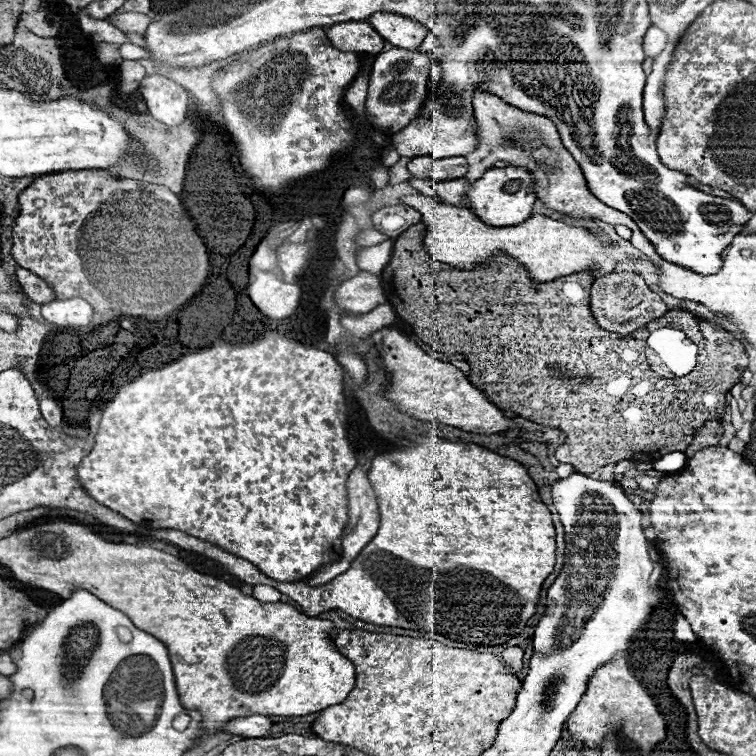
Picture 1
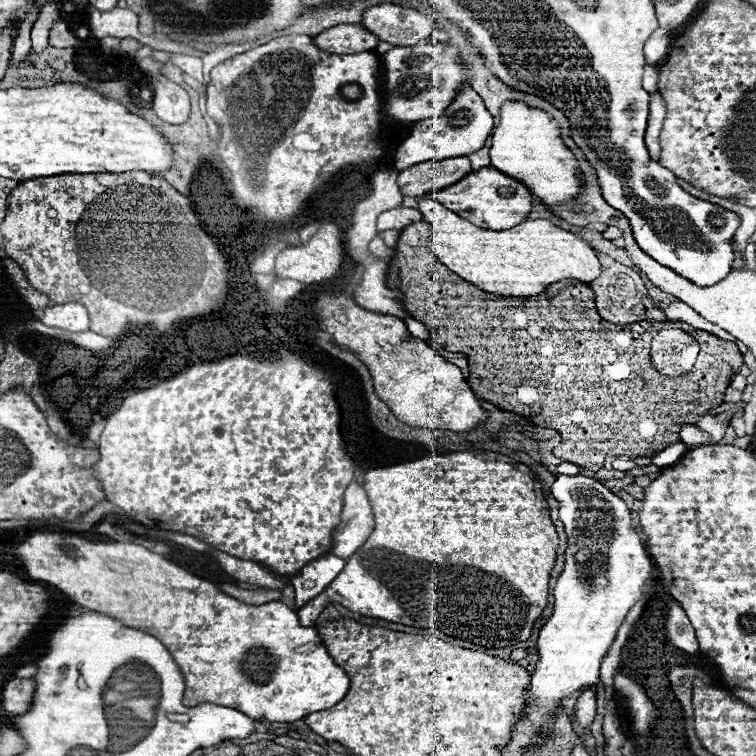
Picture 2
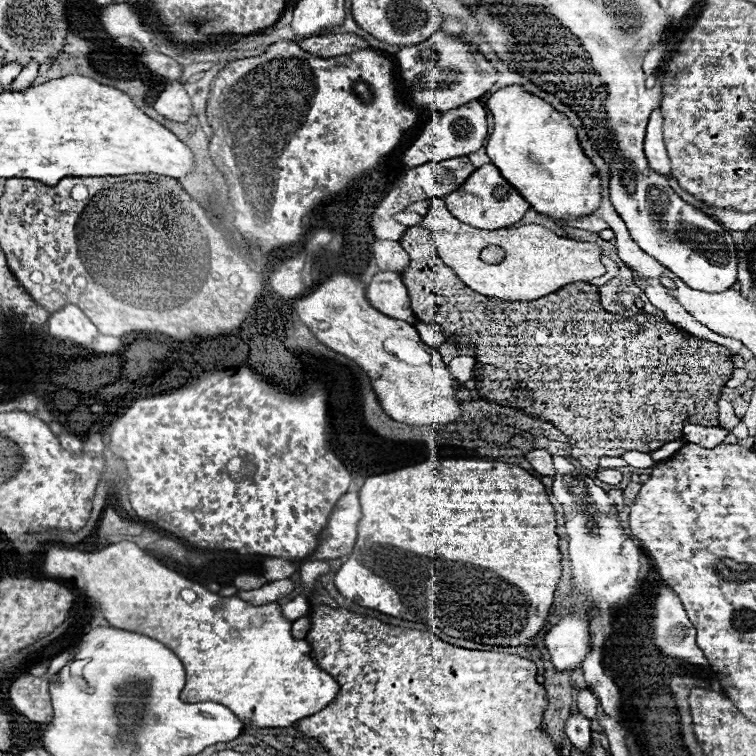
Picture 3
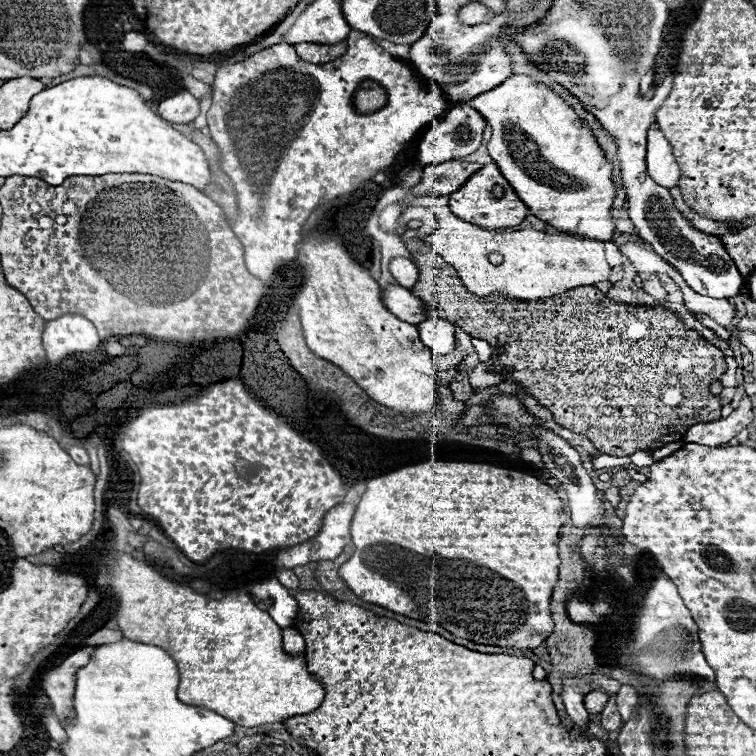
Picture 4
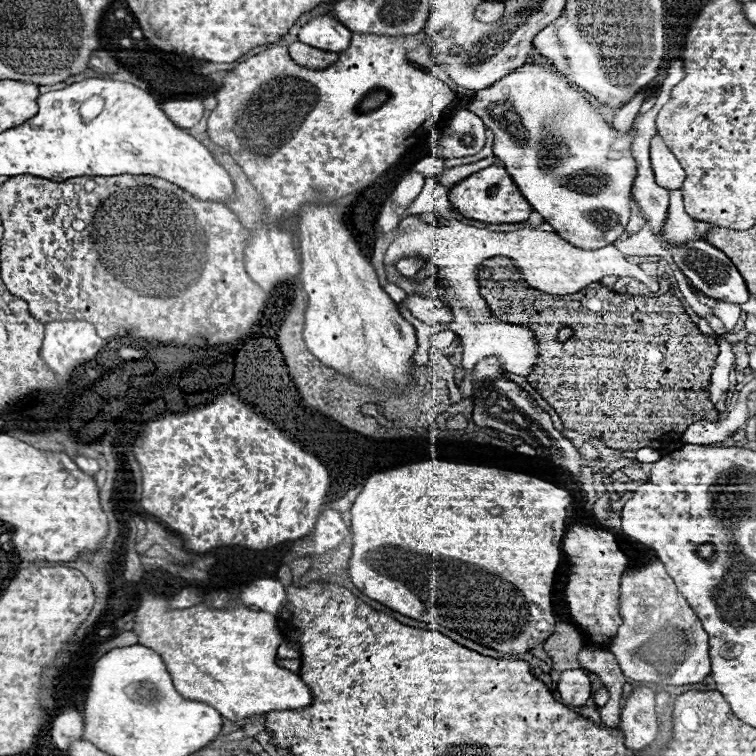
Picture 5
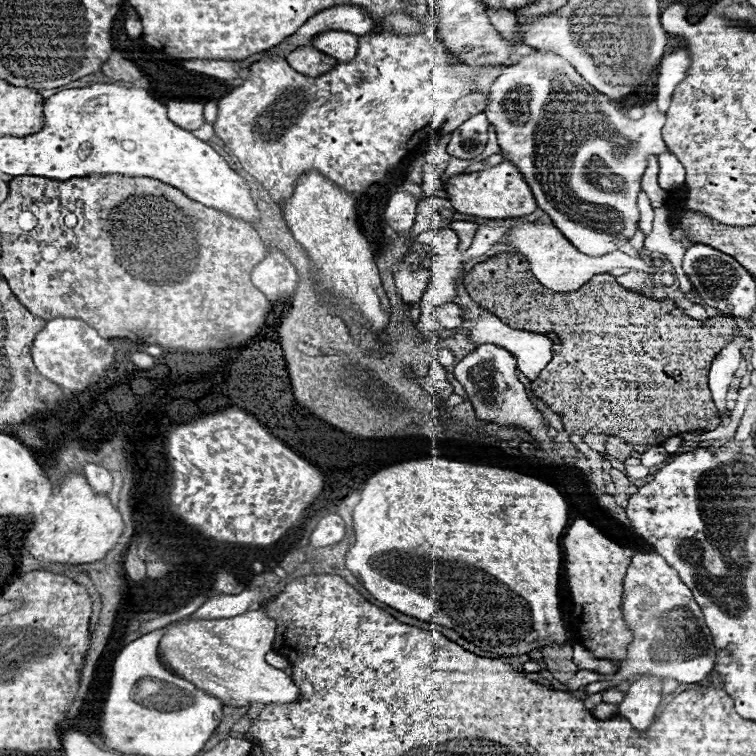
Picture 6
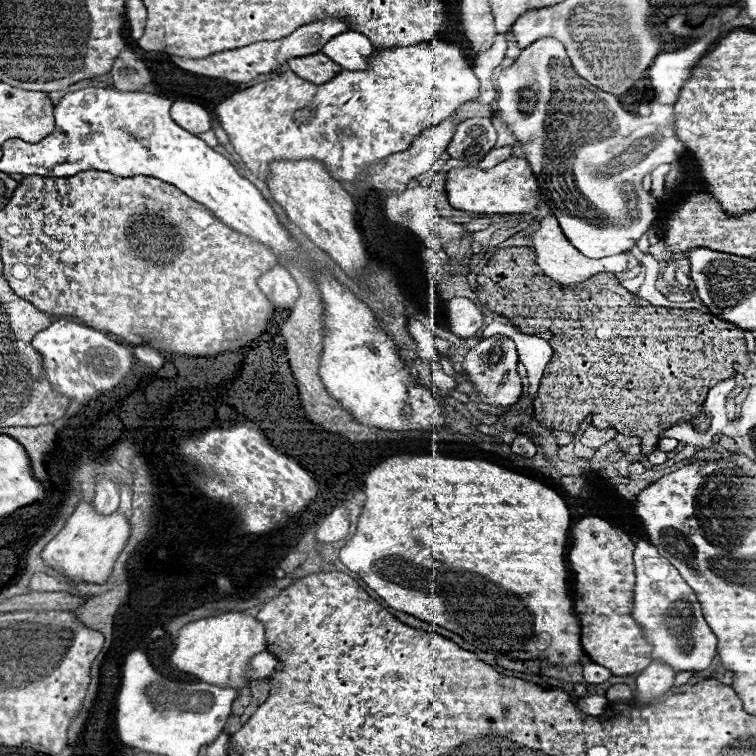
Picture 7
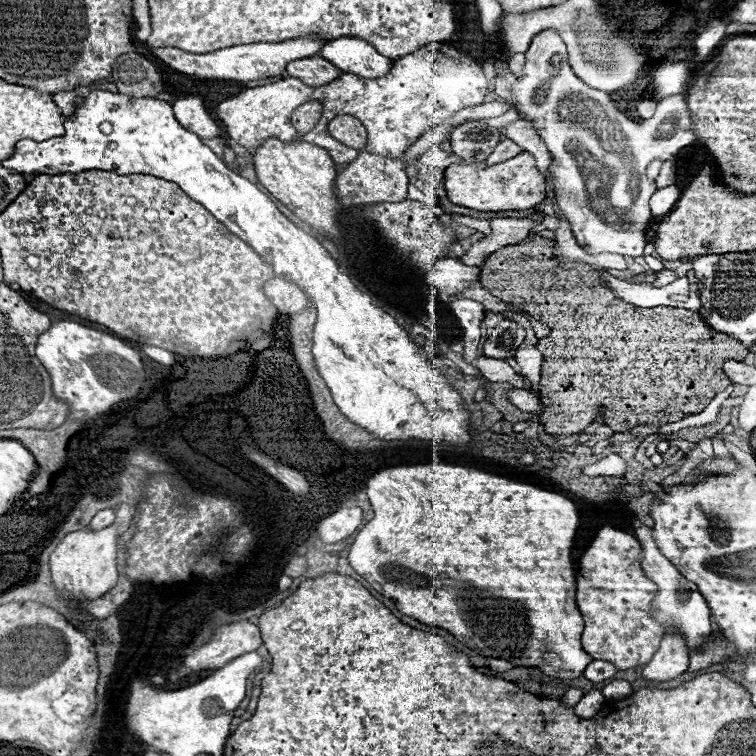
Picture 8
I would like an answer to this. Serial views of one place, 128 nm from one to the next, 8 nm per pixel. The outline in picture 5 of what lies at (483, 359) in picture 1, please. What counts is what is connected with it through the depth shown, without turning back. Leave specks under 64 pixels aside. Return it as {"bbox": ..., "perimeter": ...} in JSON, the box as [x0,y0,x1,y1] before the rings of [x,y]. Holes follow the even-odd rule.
{"bbox":[480,256,720,452],"perimeter":[[[502,256],[484,262],[480,286],[492,316],[532,330],[538,340],[538,362],[526,380],[558,412],[566,428],[596,436],[612,450],[636,452],[646,446],[660,450],[680,440],[686,426],[692,422],[704,418],[710,422],[718,420],[720,412],[708,398],[710,376],[718,358],[718,340],[700,334],[698,326],[684,314],[680,300],[672,292],[658,298],[636,298],[616,294],[596,282],[570,296],[552,296],[524,286],[514,262]],[[562,328],[572,330],[572,336],[564,342],[558,340]]]}

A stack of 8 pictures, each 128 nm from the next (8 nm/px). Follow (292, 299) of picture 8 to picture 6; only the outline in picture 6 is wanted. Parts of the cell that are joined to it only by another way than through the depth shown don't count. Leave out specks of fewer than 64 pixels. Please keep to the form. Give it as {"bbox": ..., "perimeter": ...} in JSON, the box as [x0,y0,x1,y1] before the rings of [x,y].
{"bbox":[252,248,298,302],"perimeter":[[[268,248],[266,258],[252,268],[252,282],[266,294],[270,302],[276,302],[284,296],[294,294],[298,274],[290,260],[278,248]]]}

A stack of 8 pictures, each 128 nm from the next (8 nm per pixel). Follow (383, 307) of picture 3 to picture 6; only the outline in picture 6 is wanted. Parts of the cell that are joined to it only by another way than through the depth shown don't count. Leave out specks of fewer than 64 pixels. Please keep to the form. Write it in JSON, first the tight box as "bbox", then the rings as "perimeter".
{"bbox":[434,302,464,329],"perimeter":[[[446,302],[434,308],[434,316],[444,329],[454,329],[464,324],[464,310],[458,304]]]}

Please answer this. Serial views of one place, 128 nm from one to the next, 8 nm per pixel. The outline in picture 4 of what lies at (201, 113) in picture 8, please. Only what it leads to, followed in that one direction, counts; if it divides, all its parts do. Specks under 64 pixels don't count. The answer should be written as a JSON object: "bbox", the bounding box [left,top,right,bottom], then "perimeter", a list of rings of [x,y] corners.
{"bbox":[158,90,198,124],"perimeter":[[[180,90],[174,96],[162,100],[158,104],[158,114],[174,124],[190,124],[198,116],[198,98],[194,98],[190,92]]]}

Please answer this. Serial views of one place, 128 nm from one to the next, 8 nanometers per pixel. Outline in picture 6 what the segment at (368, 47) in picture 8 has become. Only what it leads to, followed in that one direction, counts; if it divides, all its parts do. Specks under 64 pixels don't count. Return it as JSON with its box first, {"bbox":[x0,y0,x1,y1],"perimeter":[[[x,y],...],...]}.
{"bbox":[310,30,358,62],"perimeter":[[[326,30],[316,34],[310,44],[316,46],[316,50],[324,50],[324,54],[332,54],[338,62],[348,62],[356,56],[358,36],[340,30]]]}

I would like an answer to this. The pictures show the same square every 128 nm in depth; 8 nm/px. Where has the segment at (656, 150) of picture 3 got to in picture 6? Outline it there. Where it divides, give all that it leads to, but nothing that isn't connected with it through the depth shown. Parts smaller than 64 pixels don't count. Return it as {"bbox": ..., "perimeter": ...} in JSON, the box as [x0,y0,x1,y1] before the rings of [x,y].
{"bbox":[658,152,684,190],"perimeter":[[[664,152],[658,156],[658,182],[664,190],[674,190],[684,184],[684,166],[676,160],[674,154]]]}

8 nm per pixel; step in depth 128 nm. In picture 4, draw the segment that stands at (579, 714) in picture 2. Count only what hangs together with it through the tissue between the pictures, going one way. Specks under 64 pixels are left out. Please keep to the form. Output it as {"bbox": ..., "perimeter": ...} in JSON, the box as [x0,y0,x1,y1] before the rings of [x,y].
{"bbox":[584,690,600,714],"perimeter":[[[600,690],[584,694],[584,708],[588,714],[598,714],[600,712]]]}

